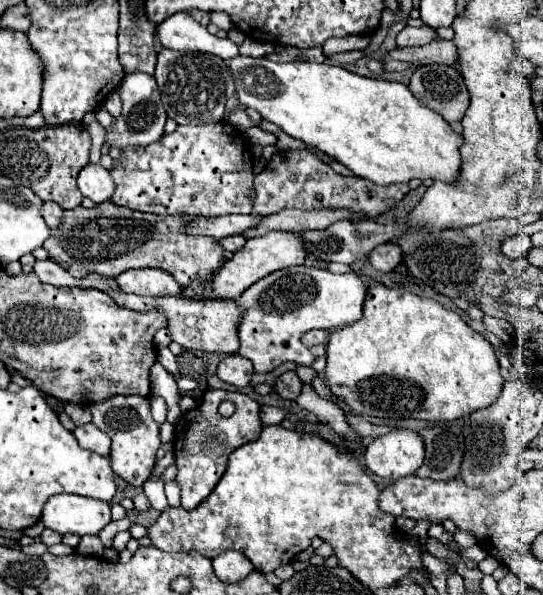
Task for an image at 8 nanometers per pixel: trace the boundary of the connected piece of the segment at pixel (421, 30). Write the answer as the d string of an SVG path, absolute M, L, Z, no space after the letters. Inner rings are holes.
M406 27L398 35L398 47L416 47L426 45L428 41L436 39L436 31L430 27Z

